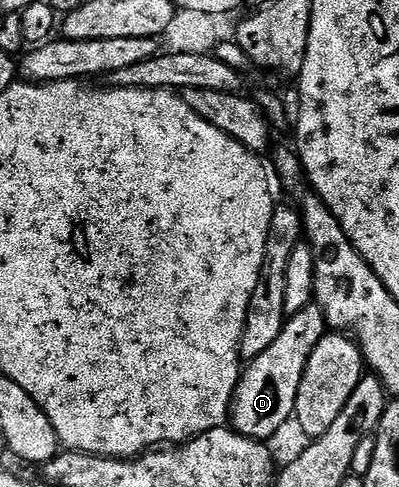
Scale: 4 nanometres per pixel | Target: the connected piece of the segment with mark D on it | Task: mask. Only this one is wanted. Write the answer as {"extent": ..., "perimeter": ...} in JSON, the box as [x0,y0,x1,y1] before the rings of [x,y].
{"extent":[231,304,327,442],"perimeter":[[[317,304],[303,307],[303,311],[292,314],[279,331],[279,339],[263,351],[254,361],[244,366],[241,381],[233,393],[231,406],[231,428],[244,437],[268,442],[285,424],[290,424],[295,411],[295,399],[299,395],[299,383],[303,371],[307,371],[307,359],[315,351],[315,343],[327,332],[325,316]]]}

